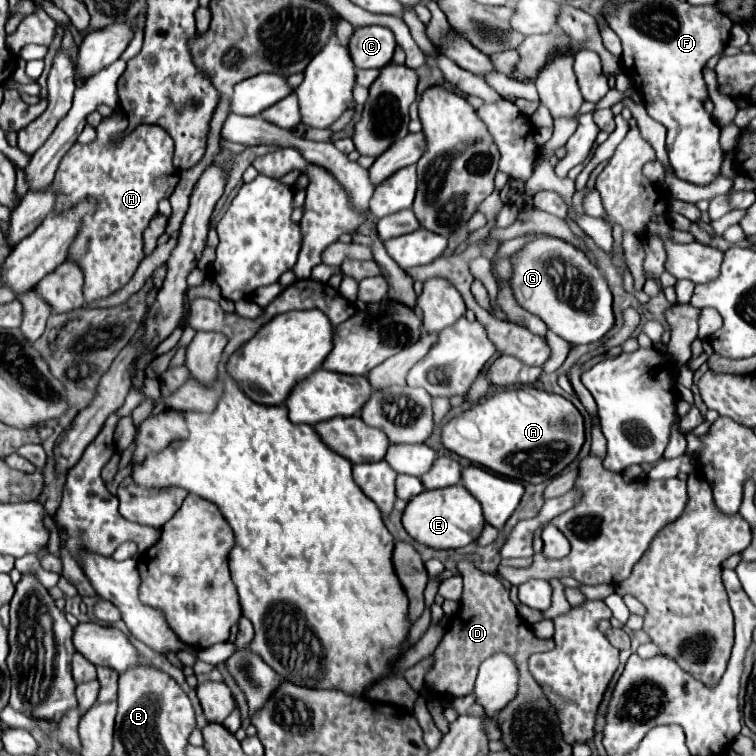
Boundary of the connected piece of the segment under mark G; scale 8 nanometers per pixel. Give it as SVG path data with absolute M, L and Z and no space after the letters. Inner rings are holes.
M538 234L532 242L510 256L510 288L520 308L546 322L548 330L570 344L600 340L614 326L612 294L596 264L574 244Z

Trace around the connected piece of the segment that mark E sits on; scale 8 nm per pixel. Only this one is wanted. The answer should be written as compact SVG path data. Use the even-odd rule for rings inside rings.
M456 484L438 490L424 490L410 498L402 514L402 526L416 542L436 550L448 550L474 542L484 528L484 516L480 502L466 488L462 488L462 484Z

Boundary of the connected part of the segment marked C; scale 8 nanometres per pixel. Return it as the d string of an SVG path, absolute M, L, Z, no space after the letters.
M360 26L348 40L348 52L356 68L384 68L394 54L396 40L390 28Z

